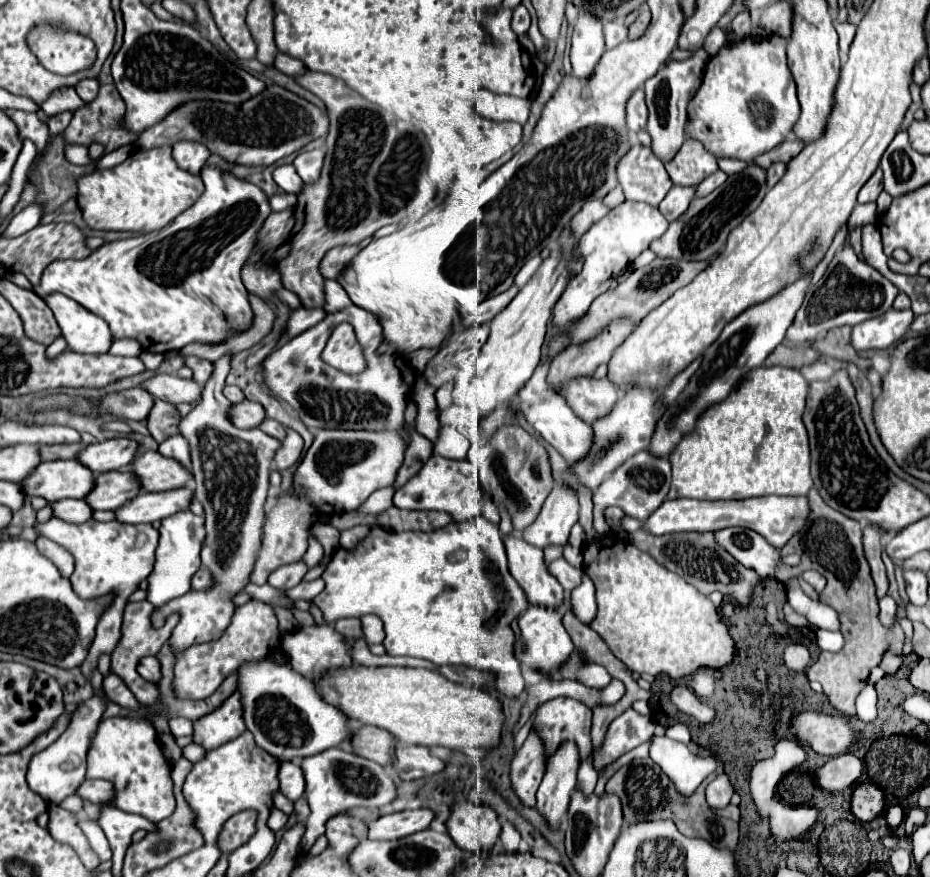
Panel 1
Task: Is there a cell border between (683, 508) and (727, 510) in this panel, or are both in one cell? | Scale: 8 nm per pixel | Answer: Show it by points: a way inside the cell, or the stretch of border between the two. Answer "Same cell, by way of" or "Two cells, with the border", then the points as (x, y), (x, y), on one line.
Same cell, by way of (688, 504)

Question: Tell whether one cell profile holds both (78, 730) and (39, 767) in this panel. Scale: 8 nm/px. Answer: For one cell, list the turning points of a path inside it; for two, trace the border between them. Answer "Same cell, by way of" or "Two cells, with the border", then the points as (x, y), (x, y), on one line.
Same cell, by way of (60, 754)

